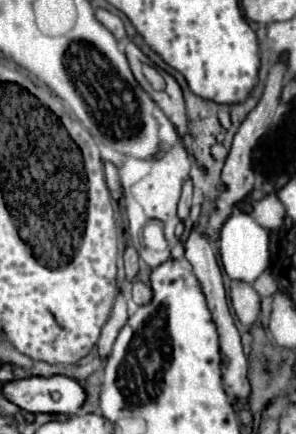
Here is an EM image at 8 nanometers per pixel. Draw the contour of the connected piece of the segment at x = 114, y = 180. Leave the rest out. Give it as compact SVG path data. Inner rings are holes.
M105 162L105 180L107 180L107 186L109 186L109 192L111 192L113 200L119 204L121 196L123 196L123 188L121 188L119 170L111 162Z

